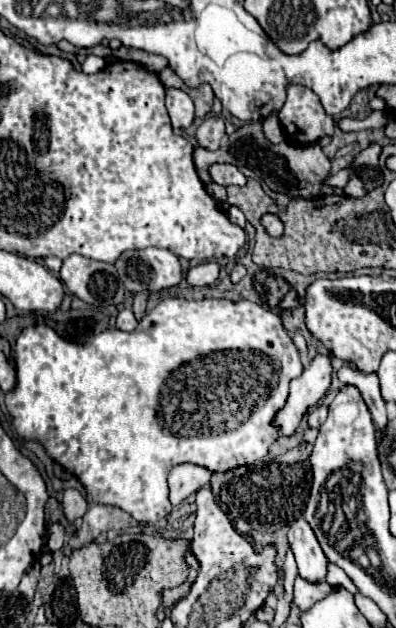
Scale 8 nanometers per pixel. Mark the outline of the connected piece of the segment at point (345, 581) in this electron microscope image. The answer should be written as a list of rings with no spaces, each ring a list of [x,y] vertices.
[[[329,563],[325,581],[329,584],[343,585],[350,593],[356,593],[357,588],[347,574],[337,565]]]

